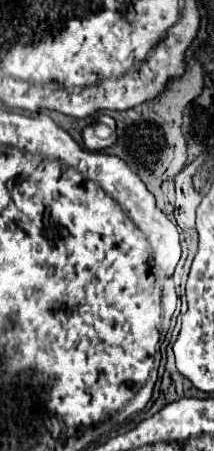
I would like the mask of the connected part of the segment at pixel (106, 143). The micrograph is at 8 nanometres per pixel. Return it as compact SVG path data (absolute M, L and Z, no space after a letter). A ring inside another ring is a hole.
M90 125L82 131L82 137L84 137L84 145L90 151L102 151L102 149L106 149L106 147L110 147L110 145L116 143L116 133L112 137L108 137L108 139L102 139L102 137L98 137L94 133L94 127L90 127Z

